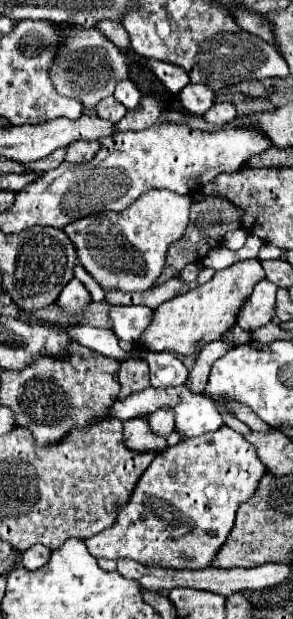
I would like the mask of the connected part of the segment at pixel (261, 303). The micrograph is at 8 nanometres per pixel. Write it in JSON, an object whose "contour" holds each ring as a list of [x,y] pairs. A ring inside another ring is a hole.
{"contour":[[[267,278],[259,280],[253,288],[253,294],[241,308],[237,324],[243,330],[251,332],[251,330],[271,322],[271,318],[275,316],[275,292],[277,292],[277,286],[273,282],[269,282]]]}

